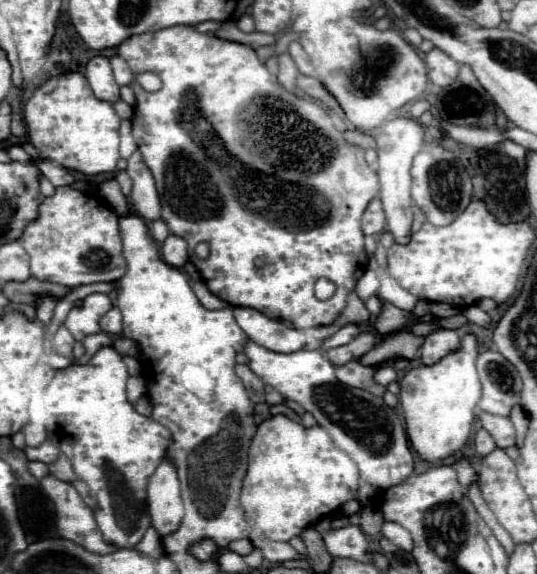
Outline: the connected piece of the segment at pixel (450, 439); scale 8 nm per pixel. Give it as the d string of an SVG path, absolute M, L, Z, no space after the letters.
M467 333L457 351L445 355L433 365L409 369L399 381L399 403L405 415L407 435L413 449L425 461L445 459L465 445L475 419L475 407L481 399L481 381L477 377L475 361L485 349L488 349L486 345L480 344L473 333Z

